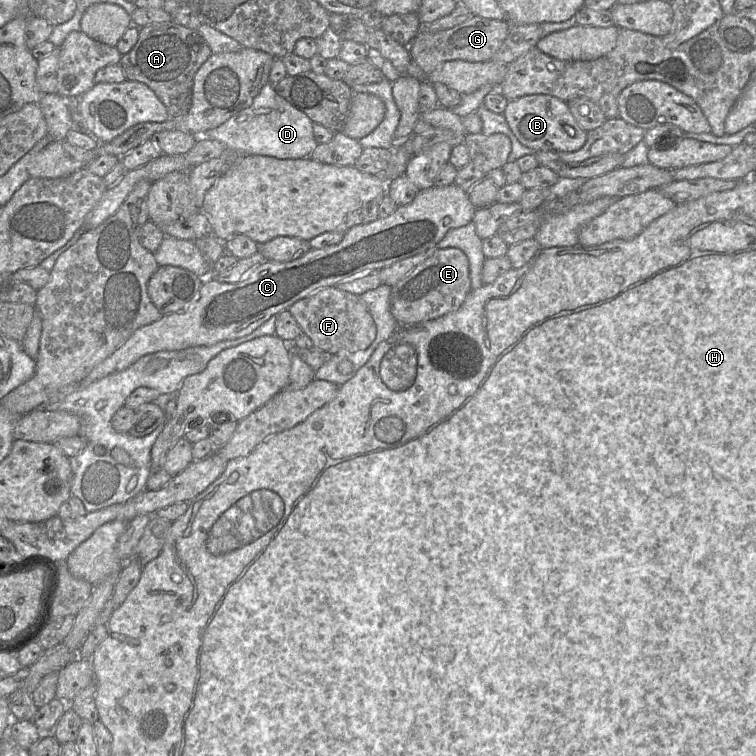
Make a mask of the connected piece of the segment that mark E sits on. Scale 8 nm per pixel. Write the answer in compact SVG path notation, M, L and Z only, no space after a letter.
M459 248L437 249L391 288L390 309L398 327L439 318L458 309L472 290L468 258Z

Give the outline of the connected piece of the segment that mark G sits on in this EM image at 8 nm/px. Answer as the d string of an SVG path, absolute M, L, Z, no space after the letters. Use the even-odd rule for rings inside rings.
M473 15L452 28L441 31L421 30L408 45L411 59L429 75L440 64L450 60L484 62L493 59L510 30L507 20L496 20Z

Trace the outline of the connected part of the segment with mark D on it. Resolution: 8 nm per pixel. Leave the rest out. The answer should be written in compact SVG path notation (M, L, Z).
M266 83L252 104L225 123L204 133L207 139L222 142L226 150L242 155L262 155L278 159L309 157L318 143L313 136L313 122L303 112L278 95L274 85Z

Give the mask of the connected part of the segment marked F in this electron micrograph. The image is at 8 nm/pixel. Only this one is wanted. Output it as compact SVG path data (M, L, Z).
M336 286L316 291L288 308L291 315L313 342L328 356L340 350L357 352L365 350L376 337L376 325L360 295L339 290Z

